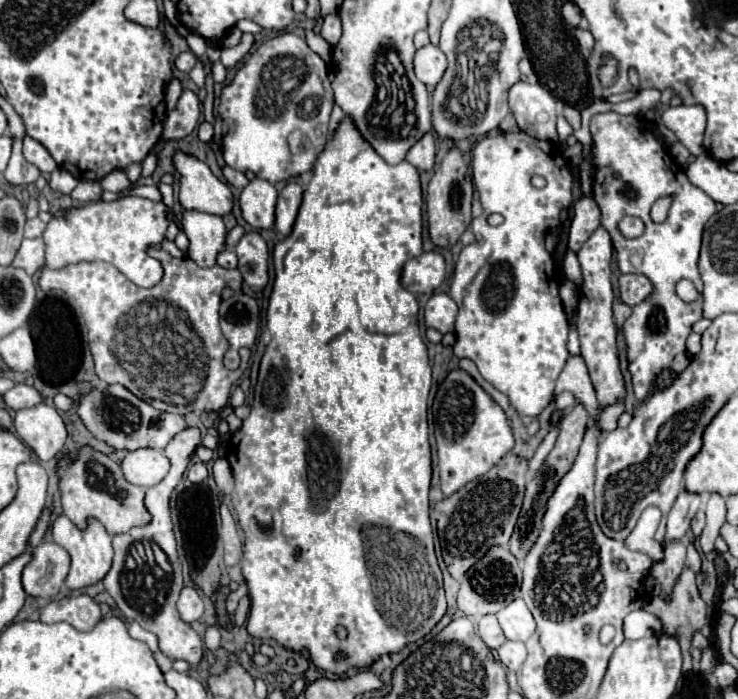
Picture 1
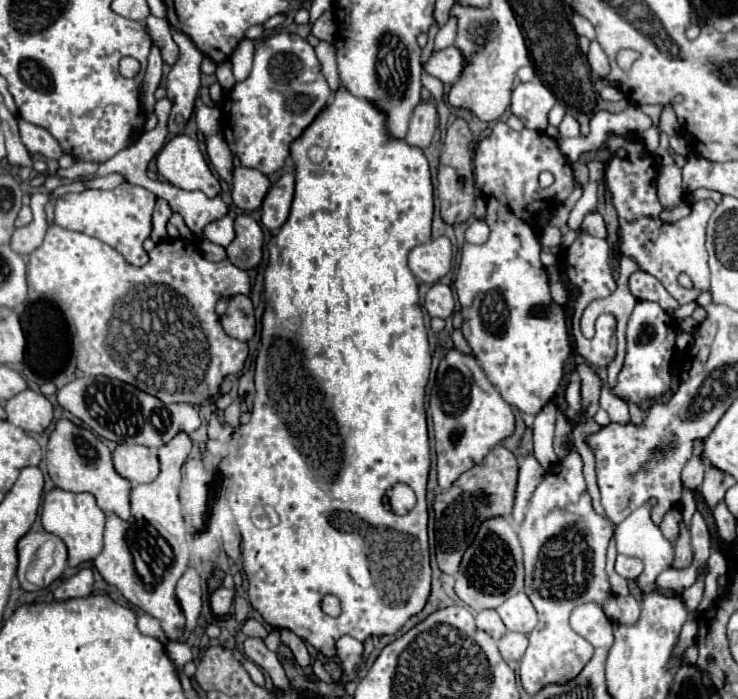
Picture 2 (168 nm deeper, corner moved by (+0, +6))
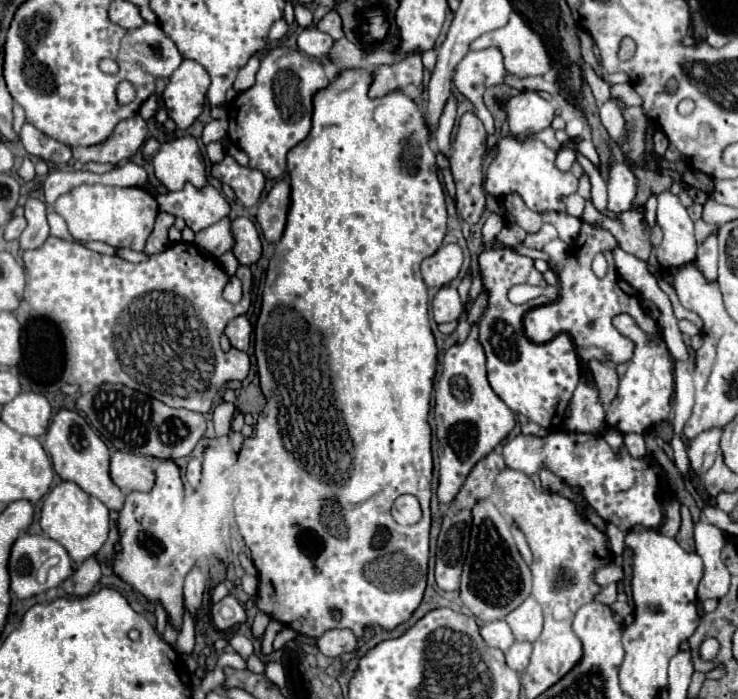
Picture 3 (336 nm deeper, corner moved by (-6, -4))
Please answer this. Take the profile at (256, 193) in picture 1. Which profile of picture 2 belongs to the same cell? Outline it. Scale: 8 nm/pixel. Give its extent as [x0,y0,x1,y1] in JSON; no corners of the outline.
[232,166,270,210]

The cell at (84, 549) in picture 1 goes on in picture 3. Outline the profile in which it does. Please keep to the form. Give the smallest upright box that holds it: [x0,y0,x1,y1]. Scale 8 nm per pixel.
[40,482,108,564]

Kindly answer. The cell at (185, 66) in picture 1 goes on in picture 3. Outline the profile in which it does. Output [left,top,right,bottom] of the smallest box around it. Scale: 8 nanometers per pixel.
[120,24,182,78]

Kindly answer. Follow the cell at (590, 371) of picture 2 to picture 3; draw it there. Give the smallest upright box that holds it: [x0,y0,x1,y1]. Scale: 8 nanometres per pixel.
[588,360,620,408]

